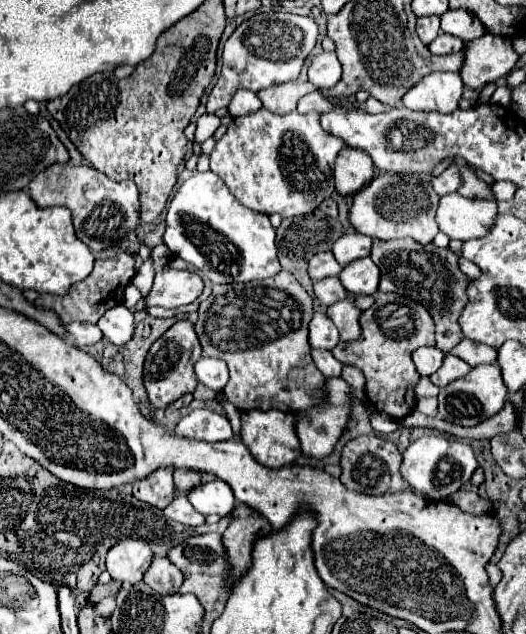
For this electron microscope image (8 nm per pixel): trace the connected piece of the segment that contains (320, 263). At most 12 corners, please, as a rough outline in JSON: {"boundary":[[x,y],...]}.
{"boundary":[[331,251],[315,253],[309,259],[313,281],[339,275],[343,267]]}

